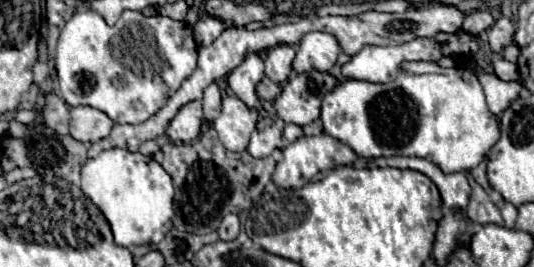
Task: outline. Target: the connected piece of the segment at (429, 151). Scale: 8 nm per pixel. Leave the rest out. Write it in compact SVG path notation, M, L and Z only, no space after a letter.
M405 62L401 64L401 74L395 78L395 82L391 84L373 84L373 82L363 82L363 80L345 80L341 82L333 92L329 92L323 98L321 104L321 120L323 120L323 132L327 132L329 136L333 136L335 140L347 142L357 156L363 158L379 158L379 156L419 156L419 158L427 158L433 164L437 164L445 174L449 172L467 172L473 170L475 166L479 166L479 162L487 156L489 148L499 140L499 120L495 114L489 112L487 102L485 102L485 94L483 88L477 80L477 76L467 70L467 68L441 68L437 62Z

